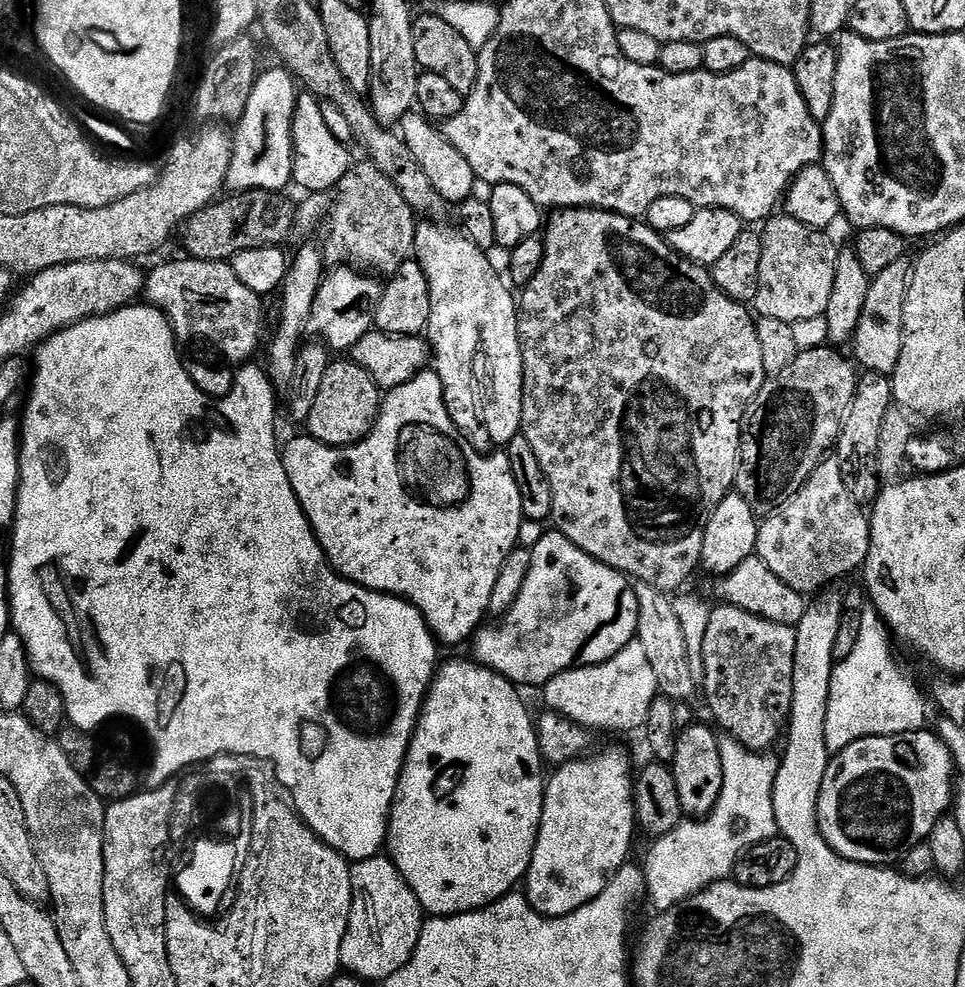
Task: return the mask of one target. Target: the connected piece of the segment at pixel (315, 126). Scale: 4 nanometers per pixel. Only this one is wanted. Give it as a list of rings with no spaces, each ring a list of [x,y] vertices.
[[[311,94],[297,95],[292,119],[292,178],[295,187],[305,188],[308,194],[331,193],[354,163],[354,157],[348,151],[346,145],[326,130],[321,101]]]

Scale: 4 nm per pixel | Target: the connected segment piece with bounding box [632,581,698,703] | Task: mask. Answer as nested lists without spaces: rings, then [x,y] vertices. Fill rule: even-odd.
[[[637,581],[632,588],[639,602],[639,630],[637,639],[642,642],[642,646],[646,649],[646,658],[650,661],[650,666],[654,669],[654,676],[658,680],[660,692],[663,697],[677,702],[685,703],[694,700],[694,696],[698,694],[698,683],[694,680],[689,664],[688,648],[686,646],[686,638],[684,638],[684,630],[680,624],[678,614],[674,612],[672,600],[663,592],[650,586],[649,583]]]

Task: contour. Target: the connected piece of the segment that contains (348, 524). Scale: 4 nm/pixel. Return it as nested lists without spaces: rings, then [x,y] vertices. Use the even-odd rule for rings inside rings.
[[[425,370],[419,372],[410,382],[402,386],[391,389],[383,397],[380,406],[380,417],[376,419],[376,425],[372,428],[371,434],[365,440],[359,440],[356,444],[350,444],[347,448],[331,448],[328,444],[323,444],[314,437],[301,434],[296,436],[288,445],[283,445],[282,455],[284,458],[284,469],[286,478],[290,478],[290,486],[306,514],[306,518],[312,527],[312,533],[316,535],[316,540],[320,548],[324,551],[324,558],[332,565],[333,572],[341,575],[346,580],[354,584],[360,584],[363,588],[368,588],[372,592],[383,592],[386,596],[399,596],[400,599],[413,604],[415,608],[424,615],[425,622],[432,629],[432,635],[436,637],[441,645],[460,644],[463,640],[471,641],[475,637],[478,629],[485,623],[484,616],[489,615],[490,594],[494,594],[494,582],[498,582],[498,574],[506,562],[513,548],[517,547],[520,536],[520,527],[526,524],[524,511],[522,510],[522,494],[518,494],[518,482],[514,482],[514,470],[510,470],[510,458],[507,454],[492,456],[493,454],[481,454],[477,451],[469,451],[466,459],[468,462],[468,497],[463,504],[458,504],[454,508],[433,508],[431,504],[421,502],[404,486],[404,477],[400,475],[400,448],[408,448],[412,444],[412,452],[456,452],[459,443],[448,438],[442,432],[455,433],[457,431],[454,422],[451,421],[443,402],[443,394],[446,385],[440,381],[441,373],[436,370]],[[412,432],[412,440],[404,440],[402,436],[408,436]]]

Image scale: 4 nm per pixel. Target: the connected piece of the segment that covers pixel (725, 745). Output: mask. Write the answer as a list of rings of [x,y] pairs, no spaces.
[[[720,736],[718,750],[722,754],[722,794],[718,798],[716,808],[710,815],[696,819],[681,819],[680,825],[670,834],[657,836],[651,841],[652,849],[648,852],[646,865],[647,887],[646,896],[652,899],[657,913],[671,913],[679,909],[679,904],[687,905],[693,896],[704,891],[712,884],[729,879],[735,873],[736,863],[742,855],[741,850],[747,850],[767,840],[777,839],[774,814],[774,782],[778,765],[777,757],[763,752],[751,752],[746,746],[739,744],[732,736]]]

